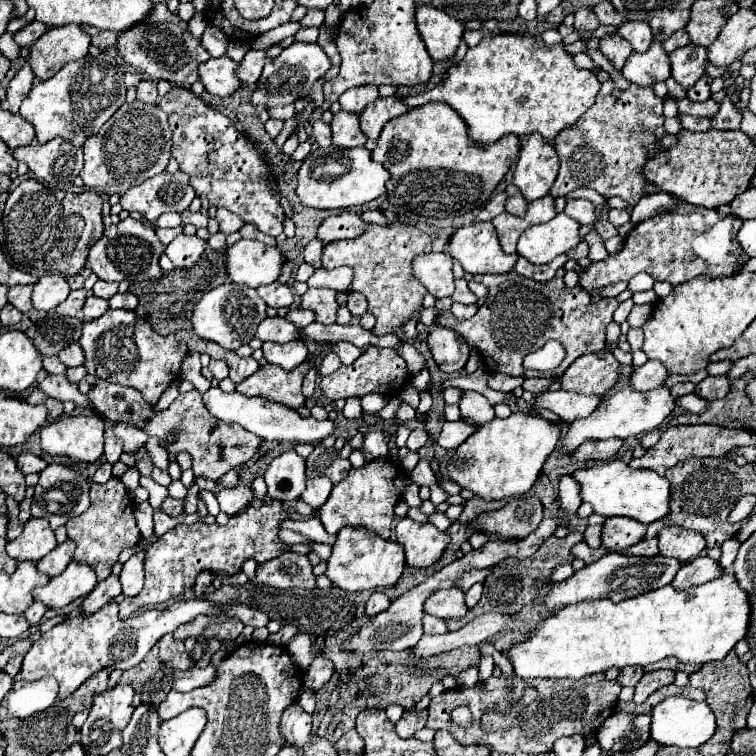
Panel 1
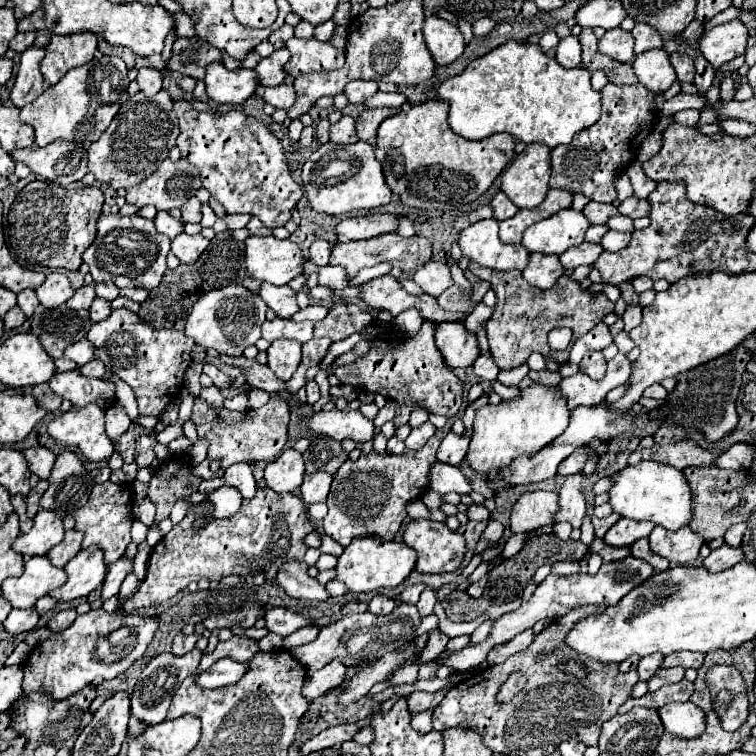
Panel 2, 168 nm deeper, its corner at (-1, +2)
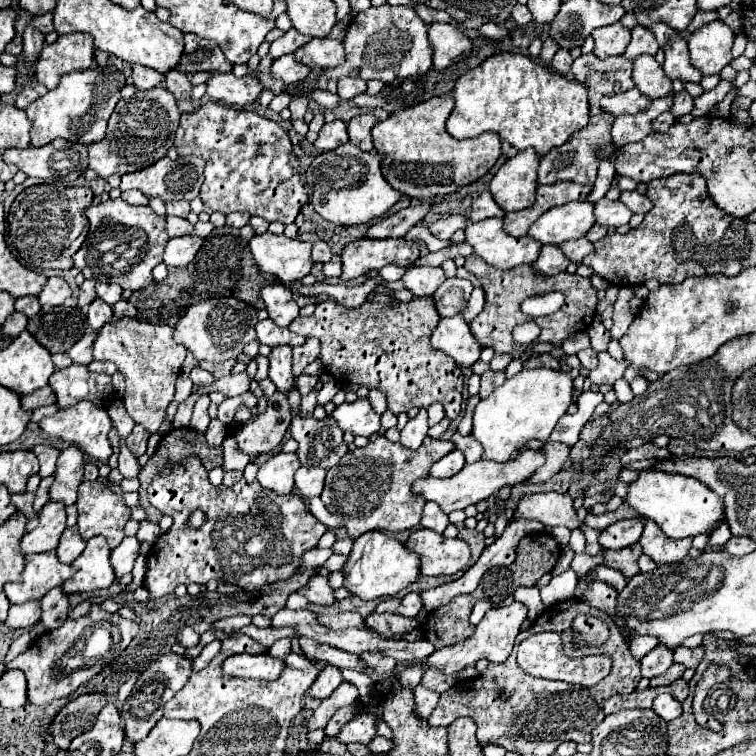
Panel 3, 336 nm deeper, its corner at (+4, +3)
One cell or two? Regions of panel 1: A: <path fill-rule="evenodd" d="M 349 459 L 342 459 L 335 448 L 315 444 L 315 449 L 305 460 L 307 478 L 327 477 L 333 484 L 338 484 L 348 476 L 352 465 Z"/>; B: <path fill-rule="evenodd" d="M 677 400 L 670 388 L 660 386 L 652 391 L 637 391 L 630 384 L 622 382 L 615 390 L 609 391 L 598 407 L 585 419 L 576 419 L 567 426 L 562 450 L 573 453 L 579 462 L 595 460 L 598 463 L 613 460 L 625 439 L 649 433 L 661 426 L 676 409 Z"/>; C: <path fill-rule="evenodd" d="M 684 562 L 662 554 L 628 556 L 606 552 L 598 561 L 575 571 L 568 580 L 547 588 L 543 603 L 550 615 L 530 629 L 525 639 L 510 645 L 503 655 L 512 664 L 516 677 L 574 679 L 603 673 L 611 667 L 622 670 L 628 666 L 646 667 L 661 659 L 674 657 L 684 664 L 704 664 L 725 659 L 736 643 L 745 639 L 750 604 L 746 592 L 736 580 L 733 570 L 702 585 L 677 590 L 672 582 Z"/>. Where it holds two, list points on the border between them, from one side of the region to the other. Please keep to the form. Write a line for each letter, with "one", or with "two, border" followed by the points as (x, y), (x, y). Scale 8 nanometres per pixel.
A: one
B: two, border (623, 440), (618, 437), (589, 439), (582, 442), (573, 452)
C: two, border (671, 584), (618, 602), (609, 598), (580, 600), (549, 612)

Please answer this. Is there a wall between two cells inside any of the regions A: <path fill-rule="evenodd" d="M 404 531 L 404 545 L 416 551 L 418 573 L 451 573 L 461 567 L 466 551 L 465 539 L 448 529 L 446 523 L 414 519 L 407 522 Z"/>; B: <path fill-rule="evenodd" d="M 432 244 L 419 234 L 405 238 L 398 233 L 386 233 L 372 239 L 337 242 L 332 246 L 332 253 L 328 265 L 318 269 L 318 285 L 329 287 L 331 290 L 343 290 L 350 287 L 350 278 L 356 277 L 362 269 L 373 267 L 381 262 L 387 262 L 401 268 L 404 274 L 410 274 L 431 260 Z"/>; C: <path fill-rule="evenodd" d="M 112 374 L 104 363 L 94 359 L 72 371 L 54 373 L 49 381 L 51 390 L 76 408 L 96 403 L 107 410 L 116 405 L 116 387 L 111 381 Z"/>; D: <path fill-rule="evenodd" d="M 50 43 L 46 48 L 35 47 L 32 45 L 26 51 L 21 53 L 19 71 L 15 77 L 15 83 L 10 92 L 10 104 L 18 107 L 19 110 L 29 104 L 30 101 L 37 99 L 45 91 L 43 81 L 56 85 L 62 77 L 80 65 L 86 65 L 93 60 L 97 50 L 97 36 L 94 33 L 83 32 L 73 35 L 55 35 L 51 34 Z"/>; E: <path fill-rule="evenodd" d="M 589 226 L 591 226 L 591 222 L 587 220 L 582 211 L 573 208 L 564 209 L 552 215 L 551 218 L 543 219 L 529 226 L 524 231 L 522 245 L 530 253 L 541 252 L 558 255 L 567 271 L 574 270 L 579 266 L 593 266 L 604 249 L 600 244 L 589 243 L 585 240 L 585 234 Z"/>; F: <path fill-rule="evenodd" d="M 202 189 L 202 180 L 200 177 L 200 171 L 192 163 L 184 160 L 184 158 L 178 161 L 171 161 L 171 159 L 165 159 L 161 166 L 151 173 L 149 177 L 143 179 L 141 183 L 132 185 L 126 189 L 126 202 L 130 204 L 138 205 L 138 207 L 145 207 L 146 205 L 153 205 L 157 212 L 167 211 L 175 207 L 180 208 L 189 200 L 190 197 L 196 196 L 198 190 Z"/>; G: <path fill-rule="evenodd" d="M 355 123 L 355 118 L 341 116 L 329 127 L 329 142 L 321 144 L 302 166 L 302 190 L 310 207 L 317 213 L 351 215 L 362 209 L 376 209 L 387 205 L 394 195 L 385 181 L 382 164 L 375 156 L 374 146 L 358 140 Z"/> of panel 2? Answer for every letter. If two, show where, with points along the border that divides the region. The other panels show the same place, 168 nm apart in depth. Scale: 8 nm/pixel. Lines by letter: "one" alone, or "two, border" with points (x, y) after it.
A: one
B: two, border (329, 264), (341, 266), (349, 278)
C: two, border (80, 368), (79, 371), (89, 377), (110, 380)
D: two, border (46, 48), (44, 57), (39, 64), (40, 73), (44, 79)
E: two, border (584, 240), (567, 248), (558, 255)
F: one
G: two, border (358, 140), (351, 143), (329, 142)

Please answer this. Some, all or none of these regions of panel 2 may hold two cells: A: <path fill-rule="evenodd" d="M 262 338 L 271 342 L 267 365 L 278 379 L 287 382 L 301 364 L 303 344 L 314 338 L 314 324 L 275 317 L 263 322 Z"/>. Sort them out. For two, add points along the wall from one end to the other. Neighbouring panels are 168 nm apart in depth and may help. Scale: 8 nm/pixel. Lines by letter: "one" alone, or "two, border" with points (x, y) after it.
A: two, border (271, 342), (278, 338), (286, 337), (294, 339), (302, 345)

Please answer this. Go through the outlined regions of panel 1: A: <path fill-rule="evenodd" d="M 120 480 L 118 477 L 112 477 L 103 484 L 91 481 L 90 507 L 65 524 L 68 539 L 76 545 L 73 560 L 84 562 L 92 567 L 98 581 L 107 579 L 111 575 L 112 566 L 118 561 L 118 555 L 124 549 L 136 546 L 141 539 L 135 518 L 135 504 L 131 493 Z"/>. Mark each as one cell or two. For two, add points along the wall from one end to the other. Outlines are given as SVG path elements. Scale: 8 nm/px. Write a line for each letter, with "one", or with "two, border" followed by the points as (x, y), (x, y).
A: one

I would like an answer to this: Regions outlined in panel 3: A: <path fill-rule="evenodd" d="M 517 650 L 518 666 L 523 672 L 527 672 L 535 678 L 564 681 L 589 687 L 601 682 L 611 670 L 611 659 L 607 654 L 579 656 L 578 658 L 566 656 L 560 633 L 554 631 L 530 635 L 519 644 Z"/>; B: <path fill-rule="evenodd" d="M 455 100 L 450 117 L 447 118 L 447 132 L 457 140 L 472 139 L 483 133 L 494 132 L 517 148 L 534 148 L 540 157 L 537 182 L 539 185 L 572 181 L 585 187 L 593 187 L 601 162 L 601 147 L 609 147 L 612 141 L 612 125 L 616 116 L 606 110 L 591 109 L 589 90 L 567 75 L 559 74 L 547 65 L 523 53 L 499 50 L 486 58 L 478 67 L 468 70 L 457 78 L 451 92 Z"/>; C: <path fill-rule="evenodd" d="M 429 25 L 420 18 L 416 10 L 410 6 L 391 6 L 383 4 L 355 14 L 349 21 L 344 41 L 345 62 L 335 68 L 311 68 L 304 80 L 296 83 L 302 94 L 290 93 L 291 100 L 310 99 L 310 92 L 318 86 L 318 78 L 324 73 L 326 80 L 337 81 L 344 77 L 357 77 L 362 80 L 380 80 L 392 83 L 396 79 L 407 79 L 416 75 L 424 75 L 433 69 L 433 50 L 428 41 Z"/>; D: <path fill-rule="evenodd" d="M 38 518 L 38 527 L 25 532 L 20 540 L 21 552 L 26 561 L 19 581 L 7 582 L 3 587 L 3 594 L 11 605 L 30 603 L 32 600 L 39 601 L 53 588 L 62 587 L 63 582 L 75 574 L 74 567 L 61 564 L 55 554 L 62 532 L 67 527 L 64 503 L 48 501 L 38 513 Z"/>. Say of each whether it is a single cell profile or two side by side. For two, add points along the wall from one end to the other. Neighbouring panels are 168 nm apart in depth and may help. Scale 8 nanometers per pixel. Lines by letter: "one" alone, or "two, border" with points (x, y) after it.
A: one
B: two, border (592, 110), (587, 123), (583, 127), (577, 129), (560, 145), (552, 147), (540, 157)
C: one
D: two, border (54, 551), (33, 553), (26, 558)

